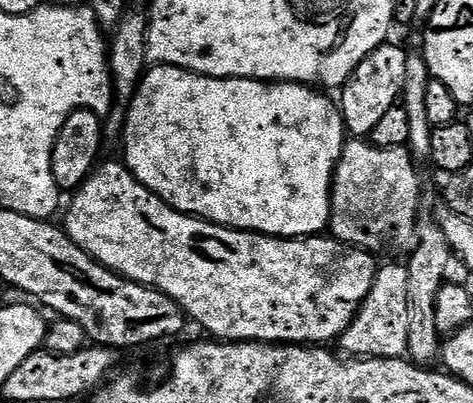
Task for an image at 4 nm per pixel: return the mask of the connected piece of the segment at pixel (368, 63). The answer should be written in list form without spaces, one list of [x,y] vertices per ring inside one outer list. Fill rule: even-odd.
[[[384,42],[377,50],[369,53],[353,70],[351,77],[341,89],[337,107],[341,113],[341,123],[348,133],[355,138],[370,137],[373,126],[385,118],[388,110],[393,110],[399,103],[405,86],[408,49],[398,48],[392,42]]]

